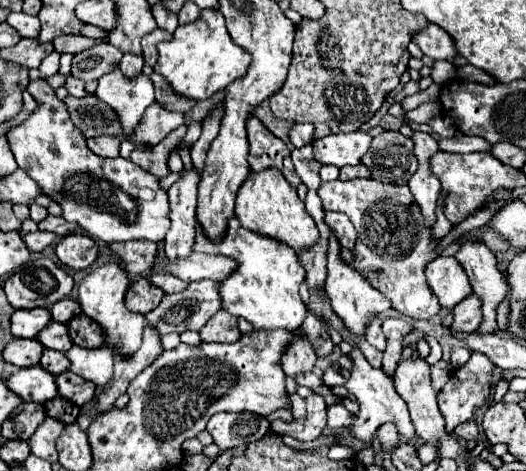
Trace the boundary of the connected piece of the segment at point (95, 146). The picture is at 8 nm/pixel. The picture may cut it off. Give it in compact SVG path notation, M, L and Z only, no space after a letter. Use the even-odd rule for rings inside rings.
M94 136L88 140L88 148L98 156L120 156L120 140L116 136Z

